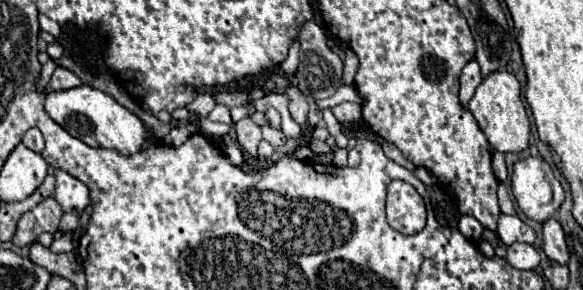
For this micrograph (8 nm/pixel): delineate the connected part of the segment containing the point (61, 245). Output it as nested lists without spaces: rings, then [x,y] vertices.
[[[62,233],[60,237],[54,239],[54,243],[50,245],[50,249],[54,253],[68,253],[68,251],[74,249],[74,243],[72,241],[74,241],[74,233]]]

